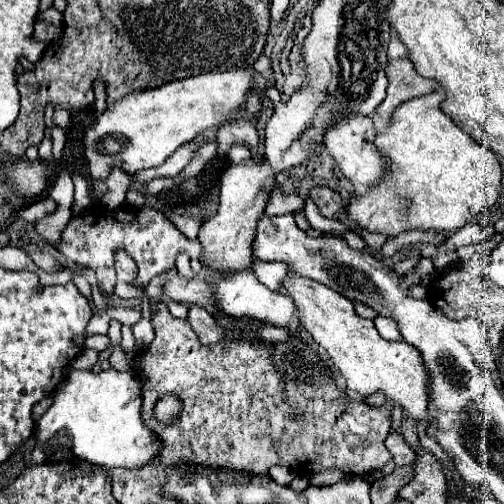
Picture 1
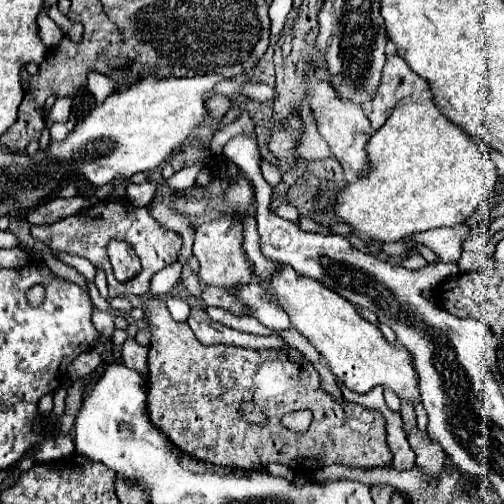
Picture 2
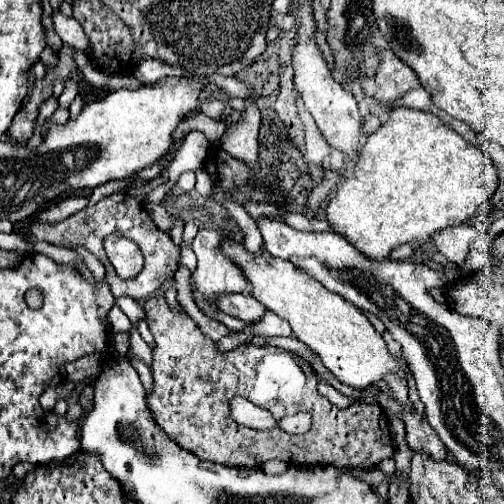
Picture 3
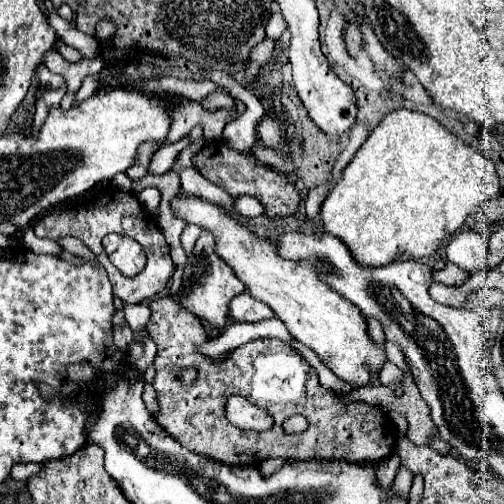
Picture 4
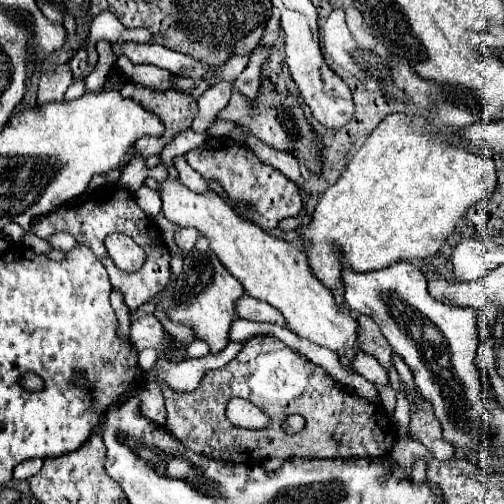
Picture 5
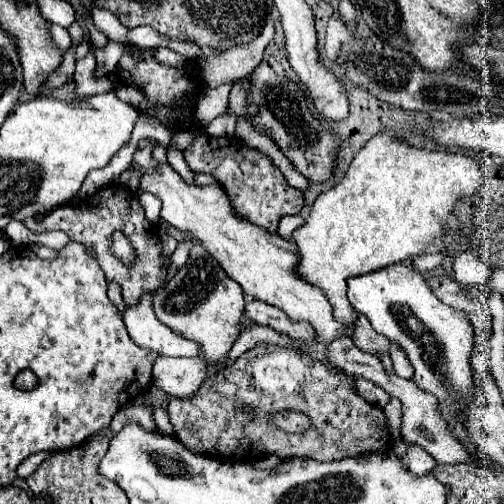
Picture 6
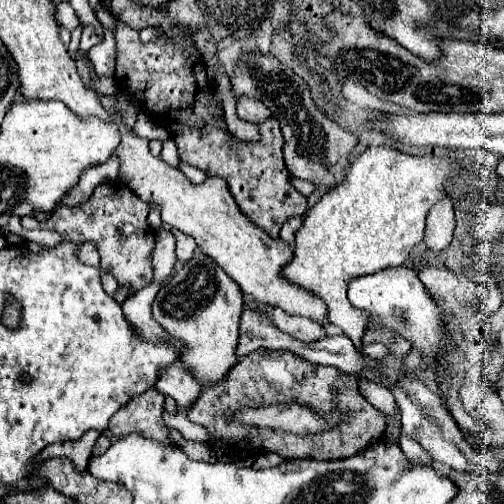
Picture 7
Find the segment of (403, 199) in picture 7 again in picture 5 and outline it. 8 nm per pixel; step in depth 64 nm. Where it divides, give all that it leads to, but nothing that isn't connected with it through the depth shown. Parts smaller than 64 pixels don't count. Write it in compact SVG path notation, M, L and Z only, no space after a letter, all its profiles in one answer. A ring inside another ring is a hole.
M390 114L352 156L340 180L318 198L310 224L300 228L300 240L304 240L310 272L332 290L336 304L344 306L344 288L340 280L342 268L352 272L370 272L392 266L400 260L422 260L434 256L464 212L478 200L492 196L494 188L496 170L492 160L484 160L458 146L442 142L440 136L430 132L422 118Z

